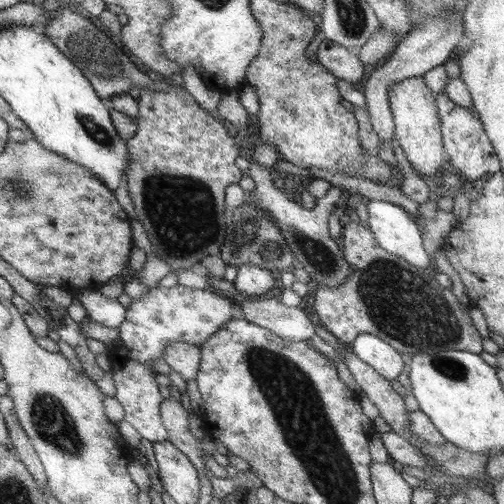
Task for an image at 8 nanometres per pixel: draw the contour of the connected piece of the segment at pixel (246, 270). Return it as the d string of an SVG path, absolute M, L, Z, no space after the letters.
M244 263L237 268L233 285L240 296L265 296L264 292L274 286L274 278L268 270L252 263Z

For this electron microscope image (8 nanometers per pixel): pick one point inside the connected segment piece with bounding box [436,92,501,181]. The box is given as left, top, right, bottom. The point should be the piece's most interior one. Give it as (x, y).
(470, 153)

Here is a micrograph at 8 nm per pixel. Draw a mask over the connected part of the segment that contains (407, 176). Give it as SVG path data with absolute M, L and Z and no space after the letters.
M395 136L390 140L390 144L394 150L397 161L396 166L400 167L404 172L404 180L400 190L408 199L412 199L419 205L425 204L429 200L430 195L428 184L421 177L418 177L417 171L408 162L406 153L400 148Z

